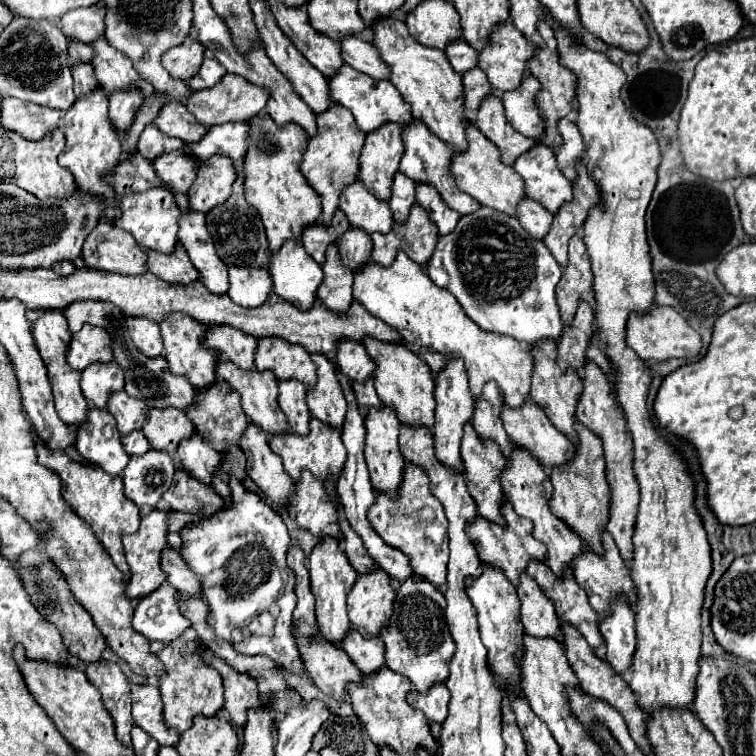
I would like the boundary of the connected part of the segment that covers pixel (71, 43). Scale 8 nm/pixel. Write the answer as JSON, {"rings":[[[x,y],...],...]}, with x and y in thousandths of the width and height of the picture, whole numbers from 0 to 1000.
{"rings":[[[90,49],[90,73],[93,73],[93,89],[101,83],[119,83],[124,78],[124,62],[119,57],[108,57]]]}

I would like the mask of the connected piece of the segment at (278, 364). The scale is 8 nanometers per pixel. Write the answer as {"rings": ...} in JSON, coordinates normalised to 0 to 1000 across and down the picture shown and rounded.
{"rings":[[[341,448],[341,454],[341,491],[360,491],[368,504],[392,501],[407,512],[418,507],[418,483],[402,459],[386,456],[376,448]]]}

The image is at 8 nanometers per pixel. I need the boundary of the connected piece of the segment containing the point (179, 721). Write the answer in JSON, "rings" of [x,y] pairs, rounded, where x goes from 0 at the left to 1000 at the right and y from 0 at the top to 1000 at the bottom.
{"rings":[[[235,843],[233,848],[225,848],[209,864],[209,872],[217,877],[217,882],[222,888],[222,893],[212,898],[212,914],[214,914],[214,927],[217,927],[217,954],[220,954],[222,962],[235,964],[238,970],[254,962],[254,951],[259,946],[283,948],[294,938],[294,933],[296,933],[296,925],[294,925],[294,898],[262,866],[265,856],[270,858],[272,853],[262,843],[254,845],[254,848],[246,848],[246,845]]]}

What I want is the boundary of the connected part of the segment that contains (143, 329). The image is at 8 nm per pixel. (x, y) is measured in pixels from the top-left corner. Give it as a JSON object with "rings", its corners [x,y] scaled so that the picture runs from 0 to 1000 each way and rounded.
{"rings":[[[169,419],[167,433],[185,467],[190,467],[193,472],[209,472],[214,467],[214,446],[209,427],[185,419]]]}

